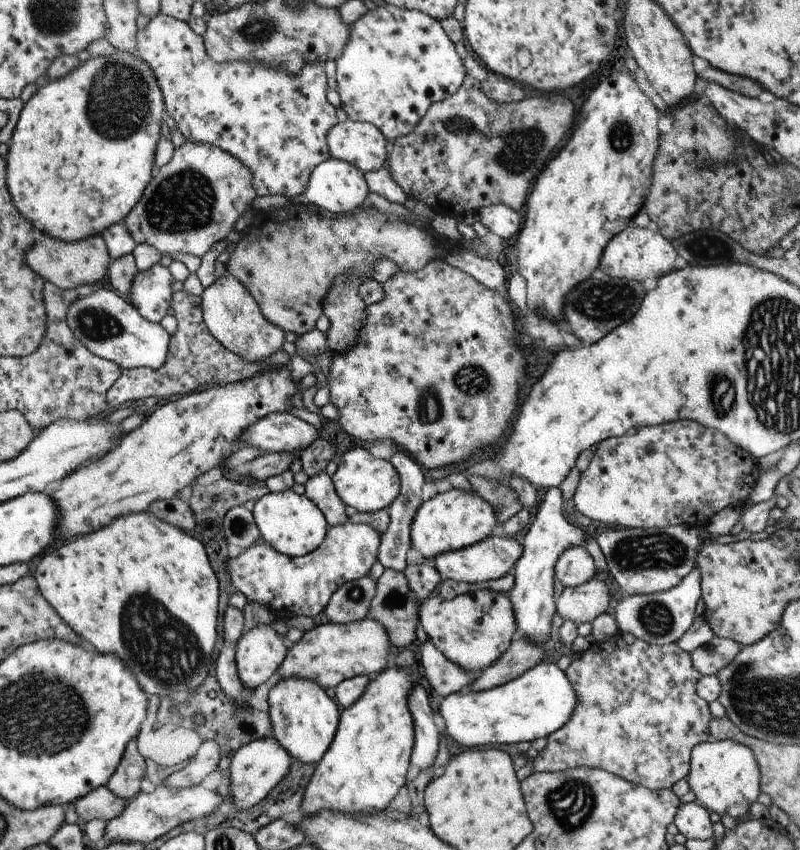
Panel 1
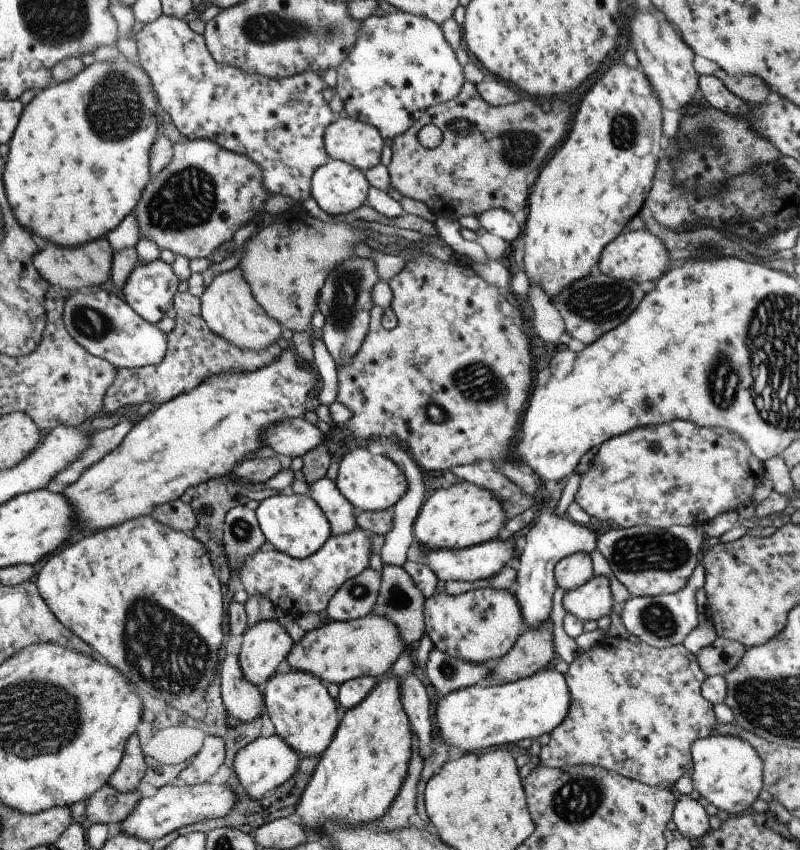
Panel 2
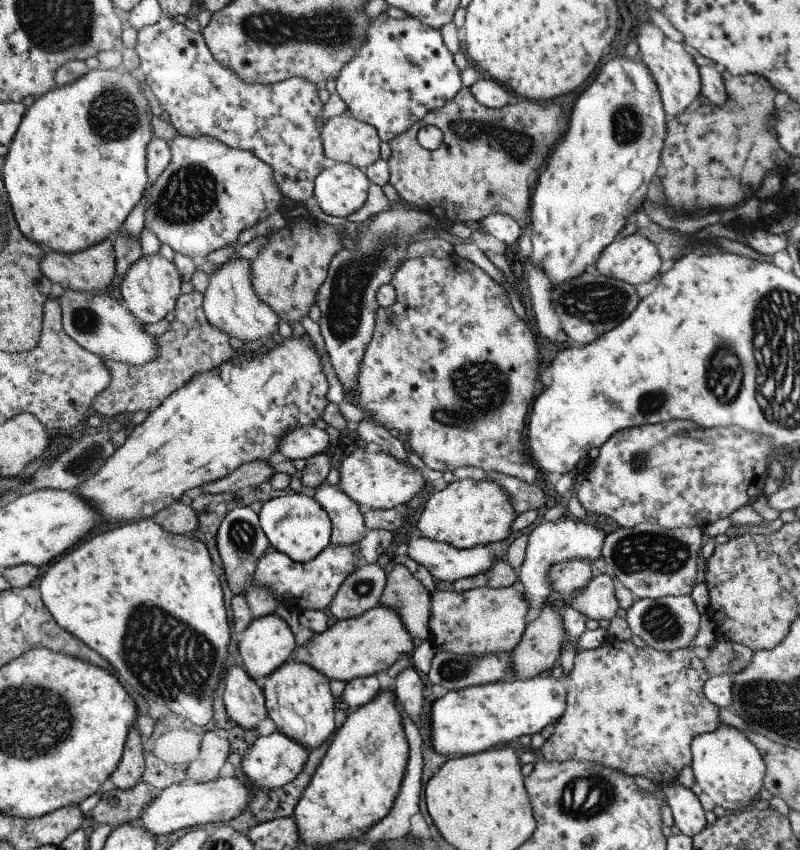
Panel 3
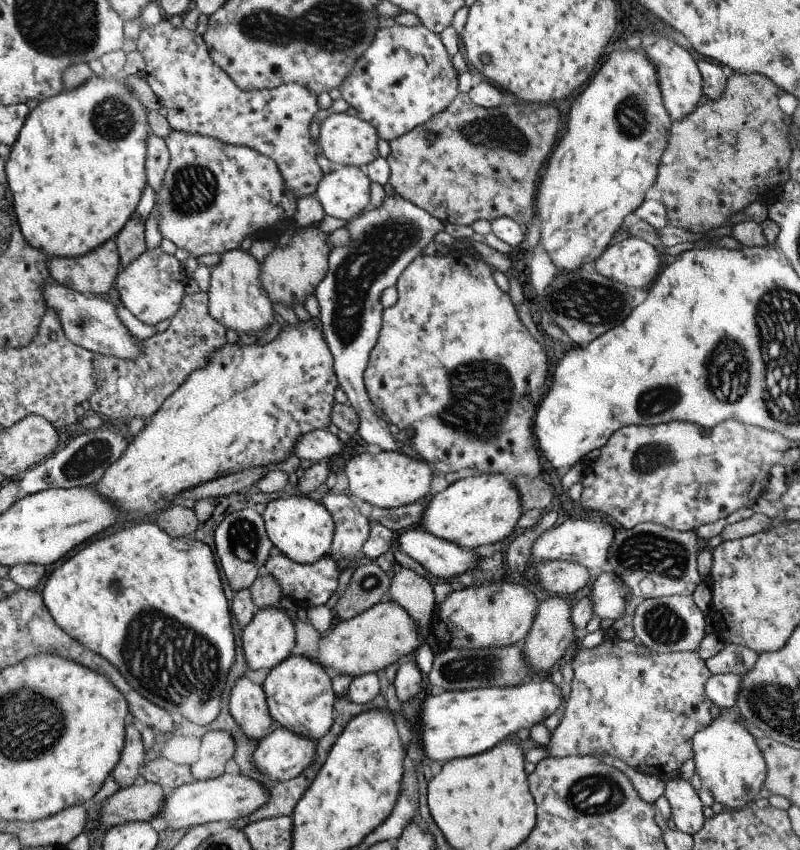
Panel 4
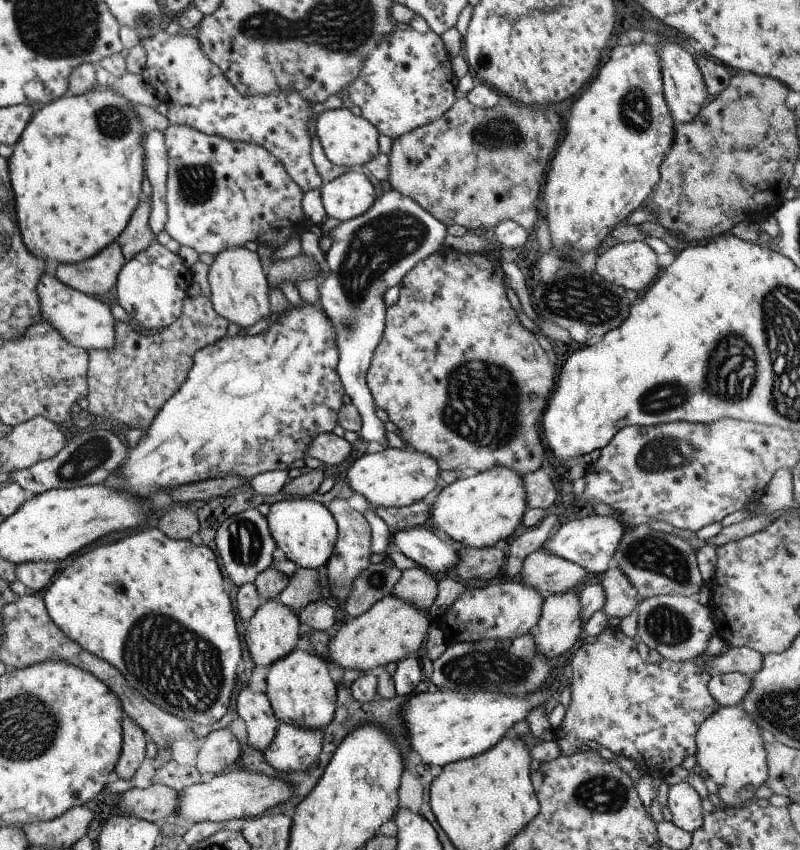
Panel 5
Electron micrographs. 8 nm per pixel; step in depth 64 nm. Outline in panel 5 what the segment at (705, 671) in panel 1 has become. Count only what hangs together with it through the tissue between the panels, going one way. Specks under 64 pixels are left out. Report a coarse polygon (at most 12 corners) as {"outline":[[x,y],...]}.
{"outline":[[732,647],[712,661],[714,674],[753,675],[764,655],[750,647]]}

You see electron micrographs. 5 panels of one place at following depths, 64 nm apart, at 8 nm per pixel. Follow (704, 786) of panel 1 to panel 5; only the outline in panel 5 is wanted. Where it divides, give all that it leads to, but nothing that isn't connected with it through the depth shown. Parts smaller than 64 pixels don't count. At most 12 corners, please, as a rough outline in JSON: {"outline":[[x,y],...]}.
{"outline":[[721,706],[695,736],[695,757],[724,806],[765,784],[762,729]]}

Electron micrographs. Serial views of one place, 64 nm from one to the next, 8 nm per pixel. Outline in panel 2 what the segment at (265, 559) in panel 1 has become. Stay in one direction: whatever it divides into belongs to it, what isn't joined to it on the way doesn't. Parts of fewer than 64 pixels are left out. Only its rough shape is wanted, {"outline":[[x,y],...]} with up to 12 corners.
{"outline":[[362,528],[305,559],[262,546],[238,586],[287,613],[324,612],[369,566]]}

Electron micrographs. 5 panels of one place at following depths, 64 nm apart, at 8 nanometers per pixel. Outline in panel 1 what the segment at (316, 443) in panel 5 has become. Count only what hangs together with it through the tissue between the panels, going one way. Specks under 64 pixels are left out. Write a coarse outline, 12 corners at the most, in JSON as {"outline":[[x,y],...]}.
{"outline":[[291,413],[251,425],[240,444],[300,453],[317,429]]}

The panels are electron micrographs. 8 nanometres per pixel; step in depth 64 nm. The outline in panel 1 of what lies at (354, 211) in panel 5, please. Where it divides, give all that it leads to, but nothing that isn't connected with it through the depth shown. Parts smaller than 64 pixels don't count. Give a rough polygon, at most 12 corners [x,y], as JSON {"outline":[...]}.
{"outline":[[322,163],[296,201],[342,214],[367,204],[353,163]]}

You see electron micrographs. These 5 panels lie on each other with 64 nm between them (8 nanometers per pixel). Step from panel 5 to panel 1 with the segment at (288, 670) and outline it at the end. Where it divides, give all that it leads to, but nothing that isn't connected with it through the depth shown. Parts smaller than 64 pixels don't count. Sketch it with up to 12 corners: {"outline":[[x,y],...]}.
{"outline":[[312,679],[269,690],[272,736],[316,764],[337,734],[340,710]]}

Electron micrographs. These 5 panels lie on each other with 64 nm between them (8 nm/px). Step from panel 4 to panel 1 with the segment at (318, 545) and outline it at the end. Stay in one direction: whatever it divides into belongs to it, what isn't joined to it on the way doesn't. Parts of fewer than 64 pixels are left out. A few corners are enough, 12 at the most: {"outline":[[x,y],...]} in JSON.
{"outline":[[291,489],[252,512],[261,540],[291,557],[325,542],[328,519]]}

